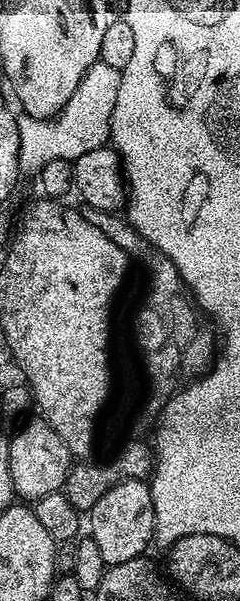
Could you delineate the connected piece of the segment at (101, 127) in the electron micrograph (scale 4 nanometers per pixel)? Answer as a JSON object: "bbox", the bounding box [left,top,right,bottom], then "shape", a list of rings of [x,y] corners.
{"bbox":[18,61,122,176],"shape":[[[101,61],[93,63],[84,73],[80,85],[76,85],[76,93],[68,97],[68,105],[52,119],[37,119],[23,114],[18,119],[20,133],[20,157],[18,170],[23,176],[37,176],[48,161],[61,159],[76,160],[84,157],[84,153],[92,153],[92,149],[107,146],[110,138],[110,122],[112,108],[116,106],[116,93],[120,89],[122,72],[112,69],[112,65],[104,65]]]}

